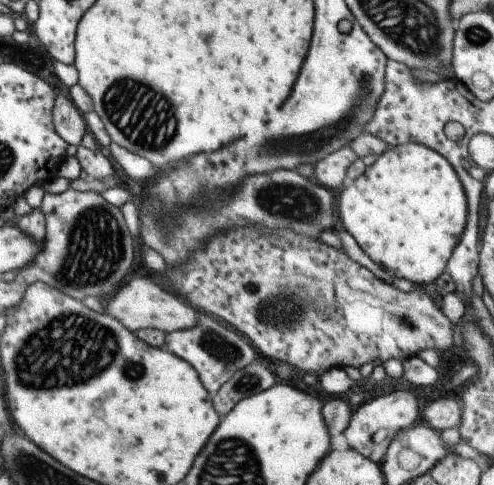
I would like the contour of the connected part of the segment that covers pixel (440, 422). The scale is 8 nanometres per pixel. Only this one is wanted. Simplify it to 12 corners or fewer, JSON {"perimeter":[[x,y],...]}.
{"perimeter":[[447,398],[423,410],[426,426],[440,432],[458,428],[462,409]]}

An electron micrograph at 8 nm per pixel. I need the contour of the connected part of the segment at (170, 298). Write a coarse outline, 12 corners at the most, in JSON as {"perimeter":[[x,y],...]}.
{"perimeter":[[149,278],[119,285],[105,312],[131,332],[191,328],[197,310]]}

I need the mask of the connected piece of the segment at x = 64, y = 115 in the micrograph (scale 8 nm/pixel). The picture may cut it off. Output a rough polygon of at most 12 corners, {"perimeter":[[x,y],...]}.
{"perimeter":[[56,95],[52,130],[79,145],[88,130],[70,98]]}

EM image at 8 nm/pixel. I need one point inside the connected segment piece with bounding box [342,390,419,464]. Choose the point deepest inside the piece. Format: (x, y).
(373, 425)

